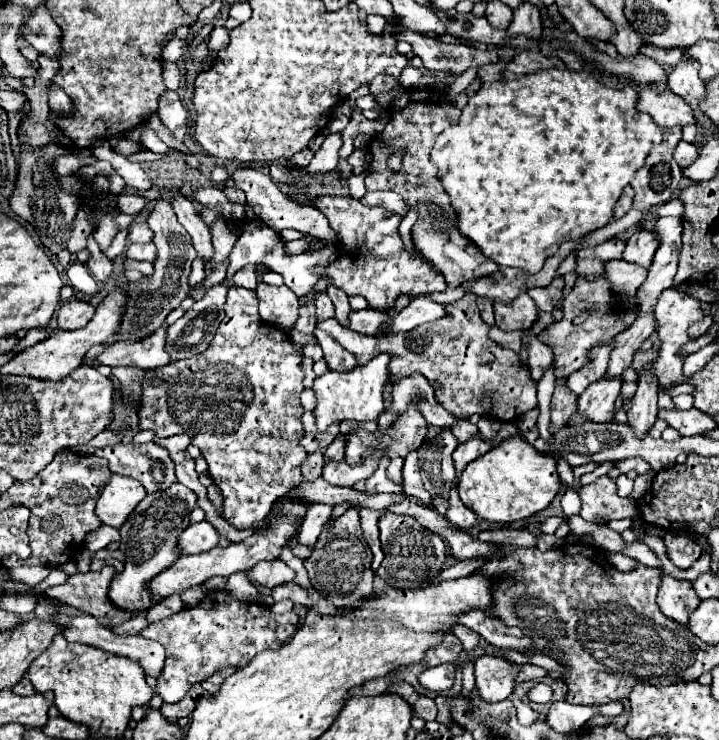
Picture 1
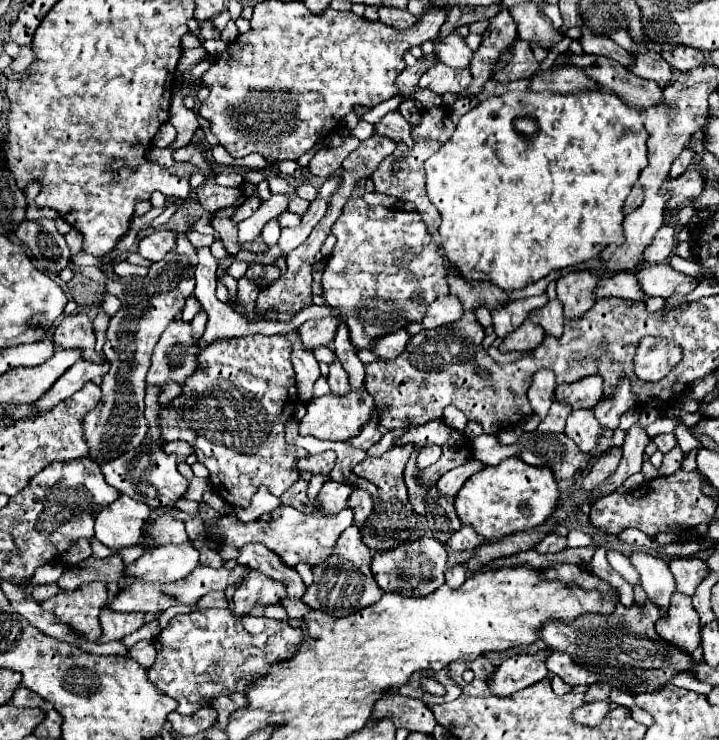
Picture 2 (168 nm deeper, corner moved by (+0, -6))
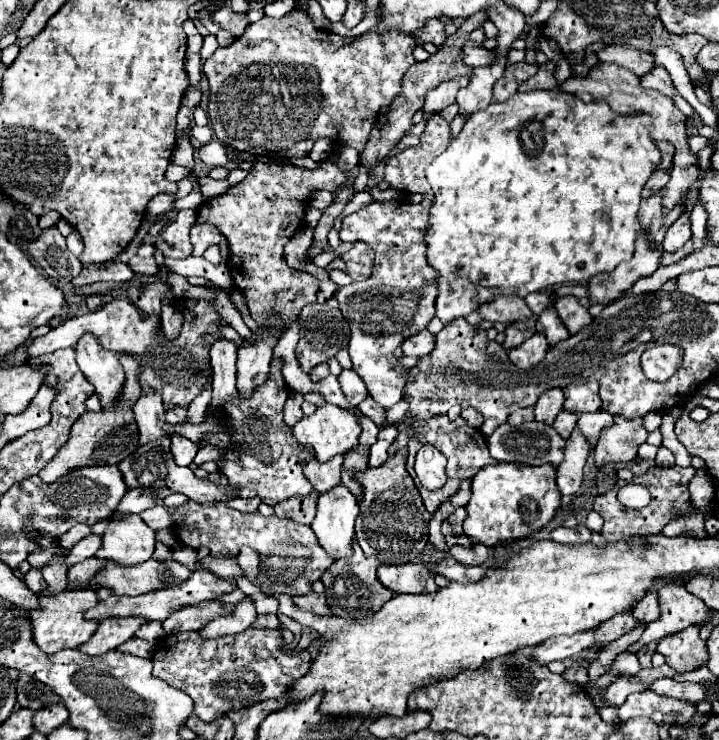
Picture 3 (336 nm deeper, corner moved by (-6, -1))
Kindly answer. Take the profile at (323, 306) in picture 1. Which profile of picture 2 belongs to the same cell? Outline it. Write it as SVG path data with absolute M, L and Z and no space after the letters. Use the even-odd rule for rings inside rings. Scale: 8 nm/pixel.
M318 318L318 320L306 320L300 328L298 328L298 336L302 340L302 346L306 350L314 350L320 346L328 346L338 330L340 320L338 318Z

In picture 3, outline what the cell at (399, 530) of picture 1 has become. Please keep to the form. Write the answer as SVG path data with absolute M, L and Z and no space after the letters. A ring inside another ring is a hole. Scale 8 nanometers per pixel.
M416 561L402 565L380 565L378 579L392 593L434 593L438 585L432 573L434 563Z

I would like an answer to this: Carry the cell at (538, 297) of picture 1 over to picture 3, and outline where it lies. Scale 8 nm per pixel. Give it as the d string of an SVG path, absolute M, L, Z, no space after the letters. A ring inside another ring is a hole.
M548 307L546 311L542 311L542 315L538 317L538 323L540 323L540 327L542 327L542 333L546 333L550 345L556 345L558 341L570 337L568 329L566 329L564 323L560 321L560 317L558 317L558 313L556 313L554 307Z

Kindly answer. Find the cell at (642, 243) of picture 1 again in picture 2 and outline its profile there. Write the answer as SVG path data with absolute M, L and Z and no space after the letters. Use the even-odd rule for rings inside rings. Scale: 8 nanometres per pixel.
M664 224L656 236L654 242L650 244L650 248L646 250L646 264L658 264L658 262L666 262L670 258L670 254L674 252L678 240L676 240L676 228L670 224Z

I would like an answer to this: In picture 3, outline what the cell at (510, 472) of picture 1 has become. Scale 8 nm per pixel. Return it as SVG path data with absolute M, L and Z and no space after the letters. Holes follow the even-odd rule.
M496 463L486 465L480 469L472 479L472 497L466 505L468 517L464 519L464 533L470 537L472 543L484 543L488 547L494 547L504 541L516 541L520 537L532 535L536 529L542 529L560 509L562 495L556 489L556 469L552 465L516 465L516 463Z

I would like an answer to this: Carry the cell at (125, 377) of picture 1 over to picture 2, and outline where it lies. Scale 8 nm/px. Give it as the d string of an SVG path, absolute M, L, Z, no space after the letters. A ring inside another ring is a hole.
M186 234L178 236L178 246L172 250L172 254L166 254L166 258L162 262L154 262L148 270L146 278L118 278L114 282L108 280L106 290L110 294L114 294L116 298L122 300L122 310L110 318L110 326L106 330L106 342L104 342L104 358L110 362L110 370L104 376L102 382L102 398L96 404L94 410L90 410L84 418L82 418L82 434L84 440L88 444L88 458L94 460L96 464L104 464L110 462L126 452L134 452L140 448L148 424L146 418L142 414L144 410L144 378L146 378L146 370L150 368L150 358L152 358L152 350L158 344L158 338L162 334L162 330L174 320L174 316L178 312L182 312L186 298L194 292L194 270L196 270L198 258L196 258L196 250L190 244L190 240L186 238Z

